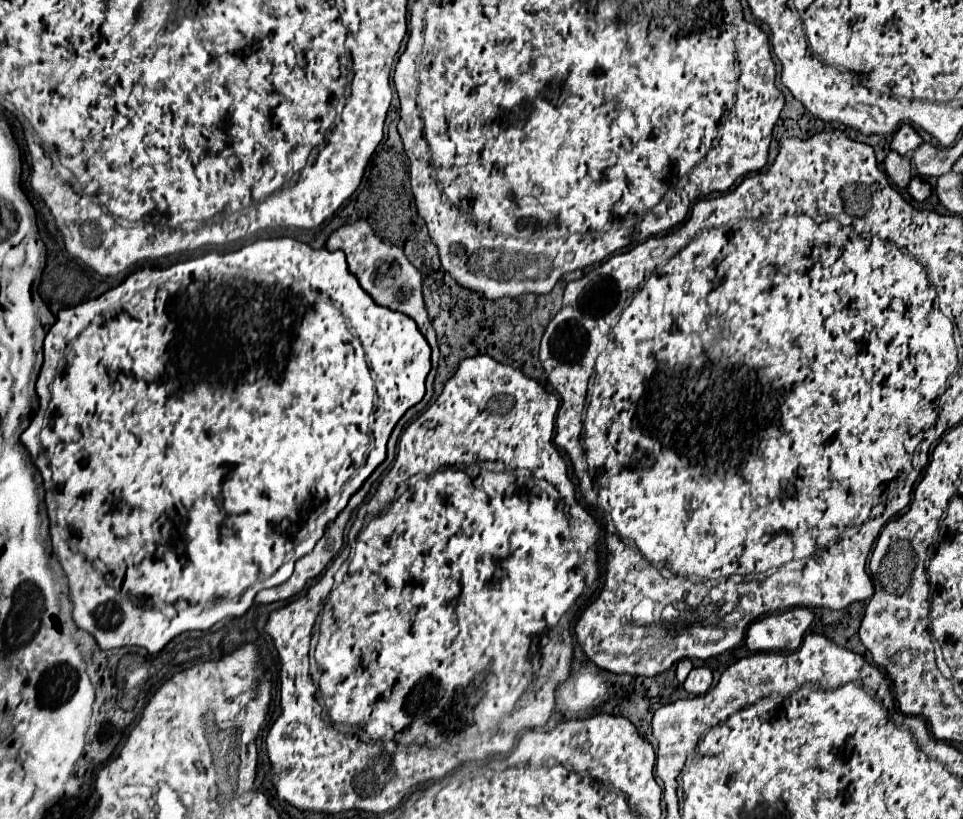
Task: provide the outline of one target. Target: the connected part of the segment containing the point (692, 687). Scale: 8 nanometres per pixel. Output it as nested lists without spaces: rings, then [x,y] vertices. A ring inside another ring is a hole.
[[[706,666],[694,668],[690,672],[690,676],[686,678],[684,688],[690,694],[706,694],[708,688],[710,688],[710,684],[712,684],[712,680],[714,680],[714,676],[712,676],[712,670],[710,668],[706,668]]]

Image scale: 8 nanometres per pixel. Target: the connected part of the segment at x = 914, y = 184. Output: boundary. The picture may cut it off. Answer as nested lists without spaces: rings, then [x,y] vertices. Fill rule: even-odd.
[[[914,176],[912,178],[912,182],[910,182],[910,186],[908,186],[908,192],[910,192],[910,196],[914,198],[914,200],[926,200],[926,198],[930,198],[930,194],[932,194],[932,186],[928,184],[928,180],[926,178],[922,178],[922,176]]]

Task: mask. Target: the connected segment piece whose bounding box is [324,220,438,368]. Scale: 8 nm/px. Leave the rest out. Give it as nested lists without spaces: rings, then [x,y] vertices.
[[[356,220],[352,224],[346,224],[330,234],[324,248],[342,248],[348,258],[348,270],[358,278],[360,286],[378,302],[392,310],[400,310],[406,316],[410,316],[420,332],[426,336],[430,348],[432,348],[432,368],[438,364],[438,344],[434,328],[426,314],[426,304],[422,298],[422,274],[410,264],[404,250],[400,246],[386,246],[382,238],[378,238],[372,230],[372,226],[366,220]]]

